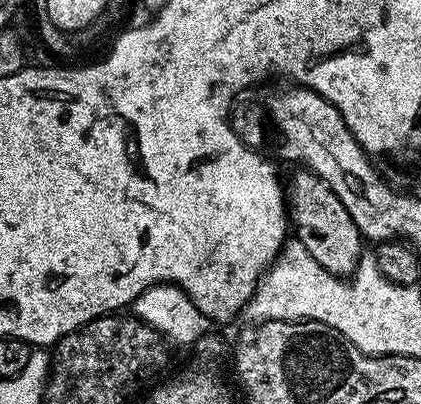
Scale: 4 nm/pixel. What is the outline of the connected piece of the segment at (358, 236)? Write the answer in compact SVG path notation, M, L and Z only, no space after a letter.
M300 169L287 179L287 211L291 223L297 226L296 242L302 243L319 261L319 265L327 272L338 277L352 276L361 264L363 254L363 236L361 230L351 221L351 213L343 209L343 201L335 197L327 181L319 178L314 171Z

